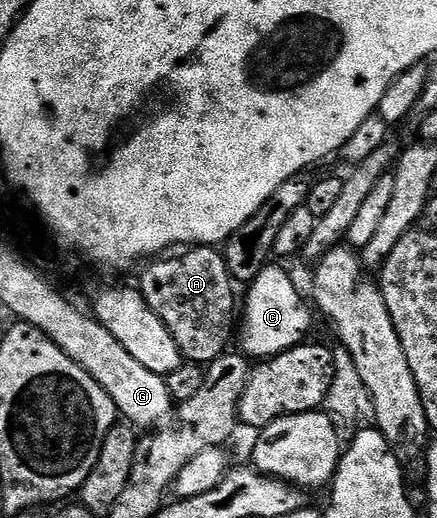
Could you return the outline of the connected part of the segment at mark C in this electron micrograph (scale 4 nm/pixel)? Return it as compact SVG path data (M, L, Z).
M270 262L247 287L246 306L244 308L243 305L242 323L238 328L238 344L240 340L243 348L241 351L247 357L256 357L253 358L256 360L271 359L303 343L312 324L312 316L291 276L275 264Z

